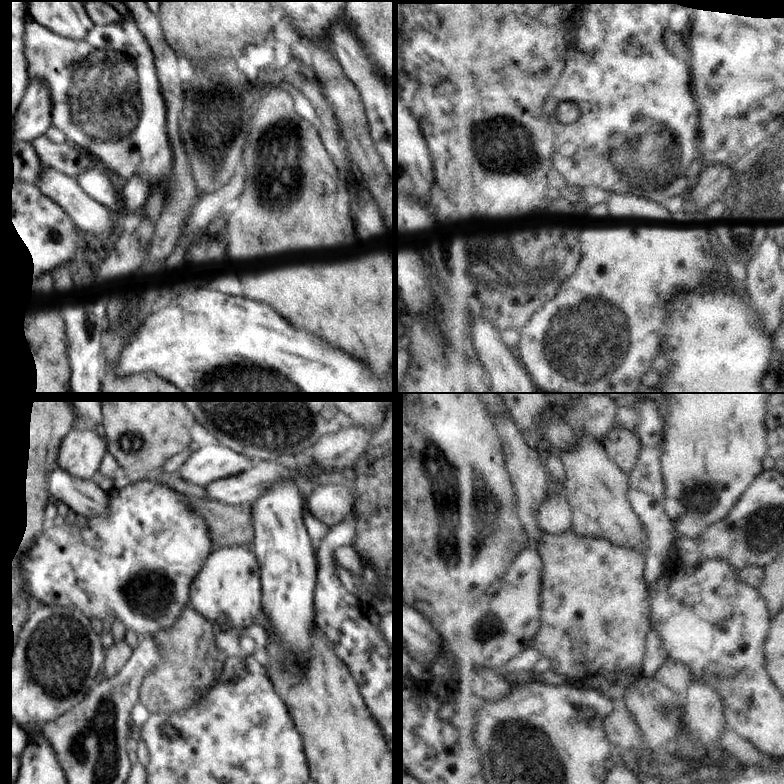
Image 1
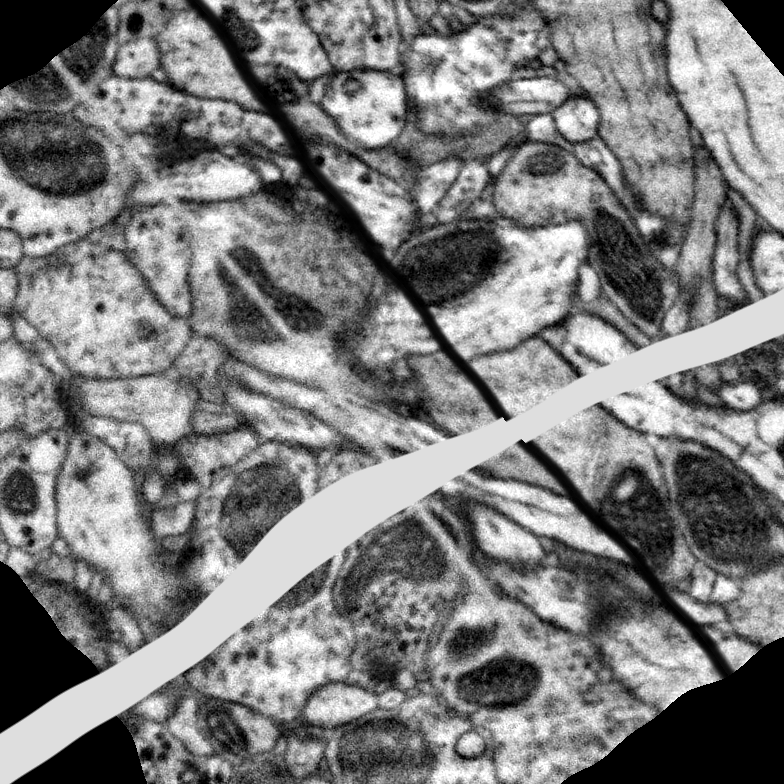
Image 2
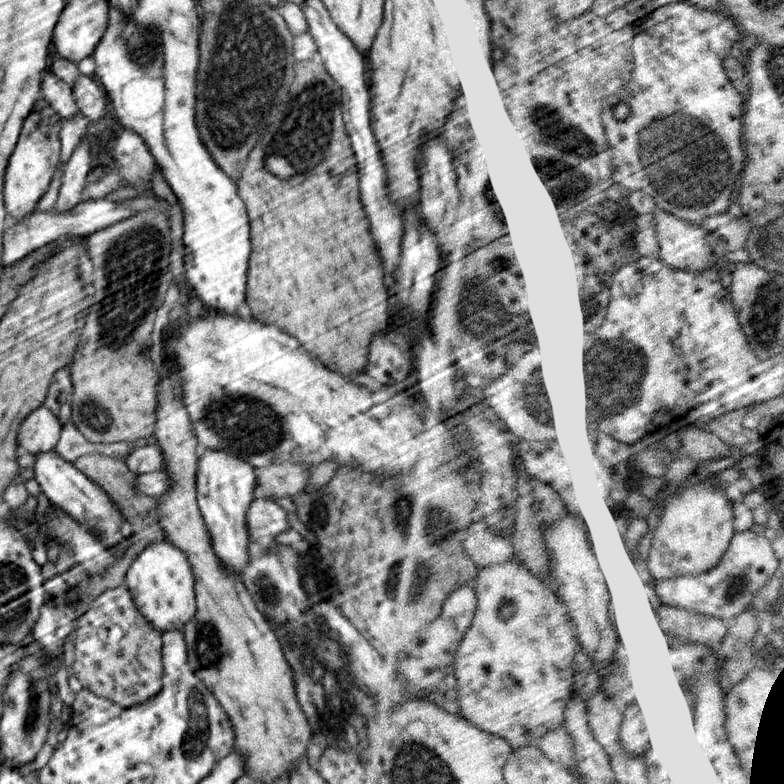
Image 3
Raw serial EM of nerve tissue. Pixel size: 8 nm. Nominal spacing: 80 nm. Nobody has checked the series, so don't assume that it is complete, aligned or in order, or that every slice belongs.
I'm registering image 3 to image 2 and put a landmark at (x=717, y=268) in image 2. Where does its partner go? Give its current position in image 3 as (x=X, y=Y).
(x=71, y=215)

